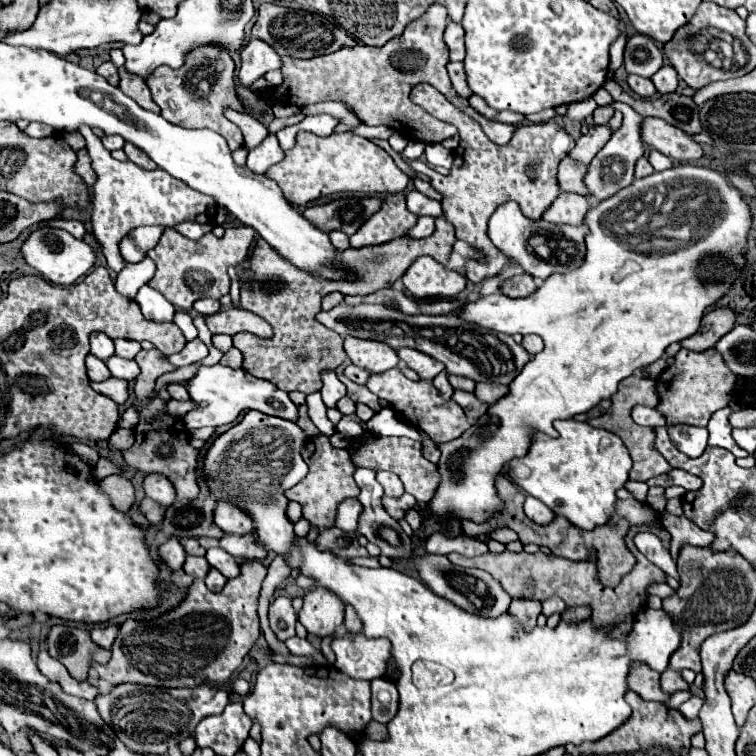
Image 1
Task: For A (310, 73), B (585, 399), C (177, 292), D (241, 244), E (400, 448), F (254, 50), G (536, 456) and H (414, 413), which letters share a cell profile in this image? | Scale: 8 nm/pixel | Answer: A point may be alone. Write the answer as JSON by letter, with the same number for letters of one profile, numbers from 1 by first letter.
{"A":1,"B":2,"C":3,"D":3,"E":4,"F":5,"G":6,"H":7}

